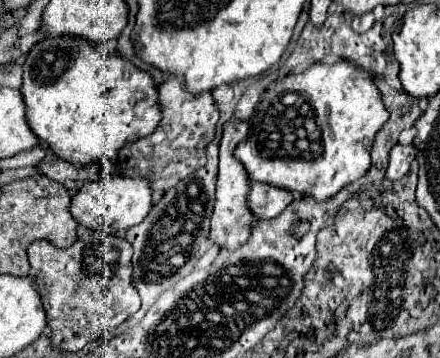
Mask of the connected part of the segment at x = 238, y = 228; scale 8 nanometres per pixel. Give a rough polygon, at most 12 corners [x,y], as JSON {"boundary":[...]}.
{"boundary":[[230,118],[210,238],[234,250],[256,222],[246,202],[248,174],[234,148],[248,122]]}

